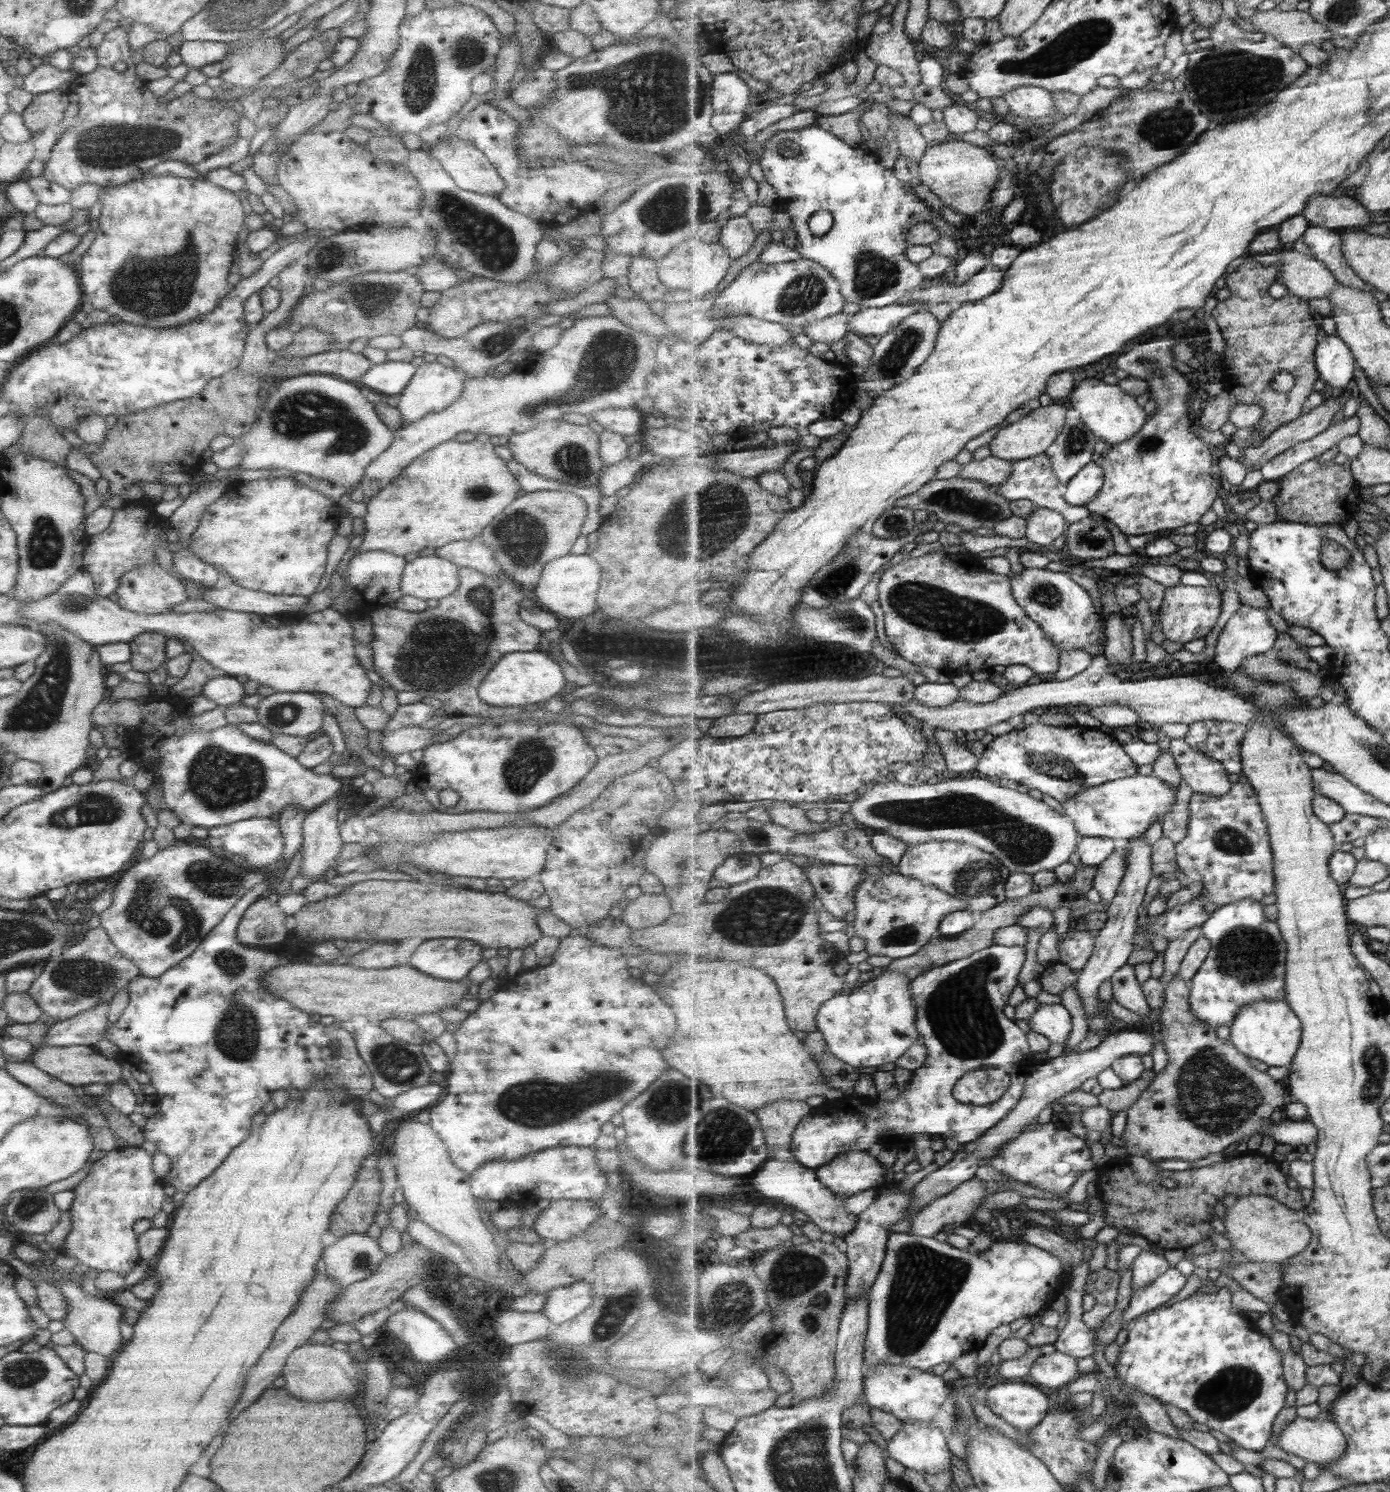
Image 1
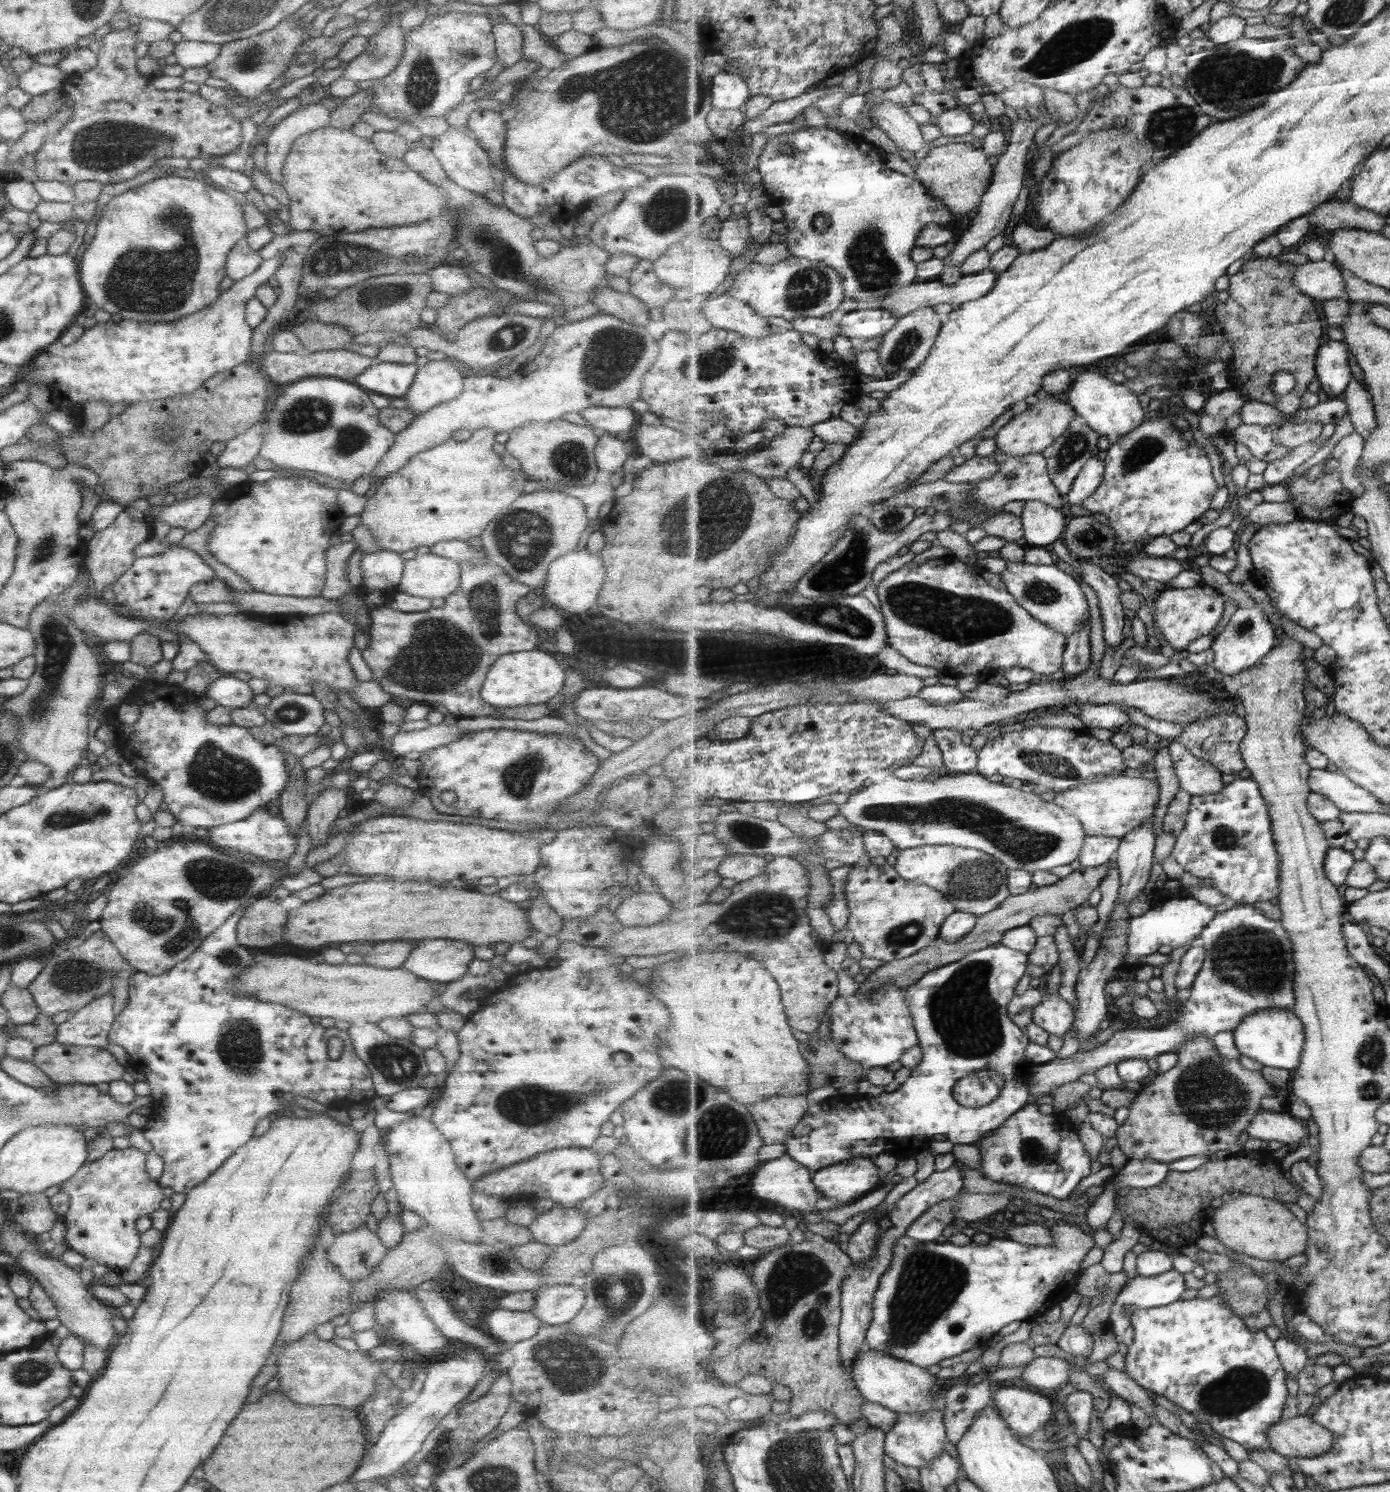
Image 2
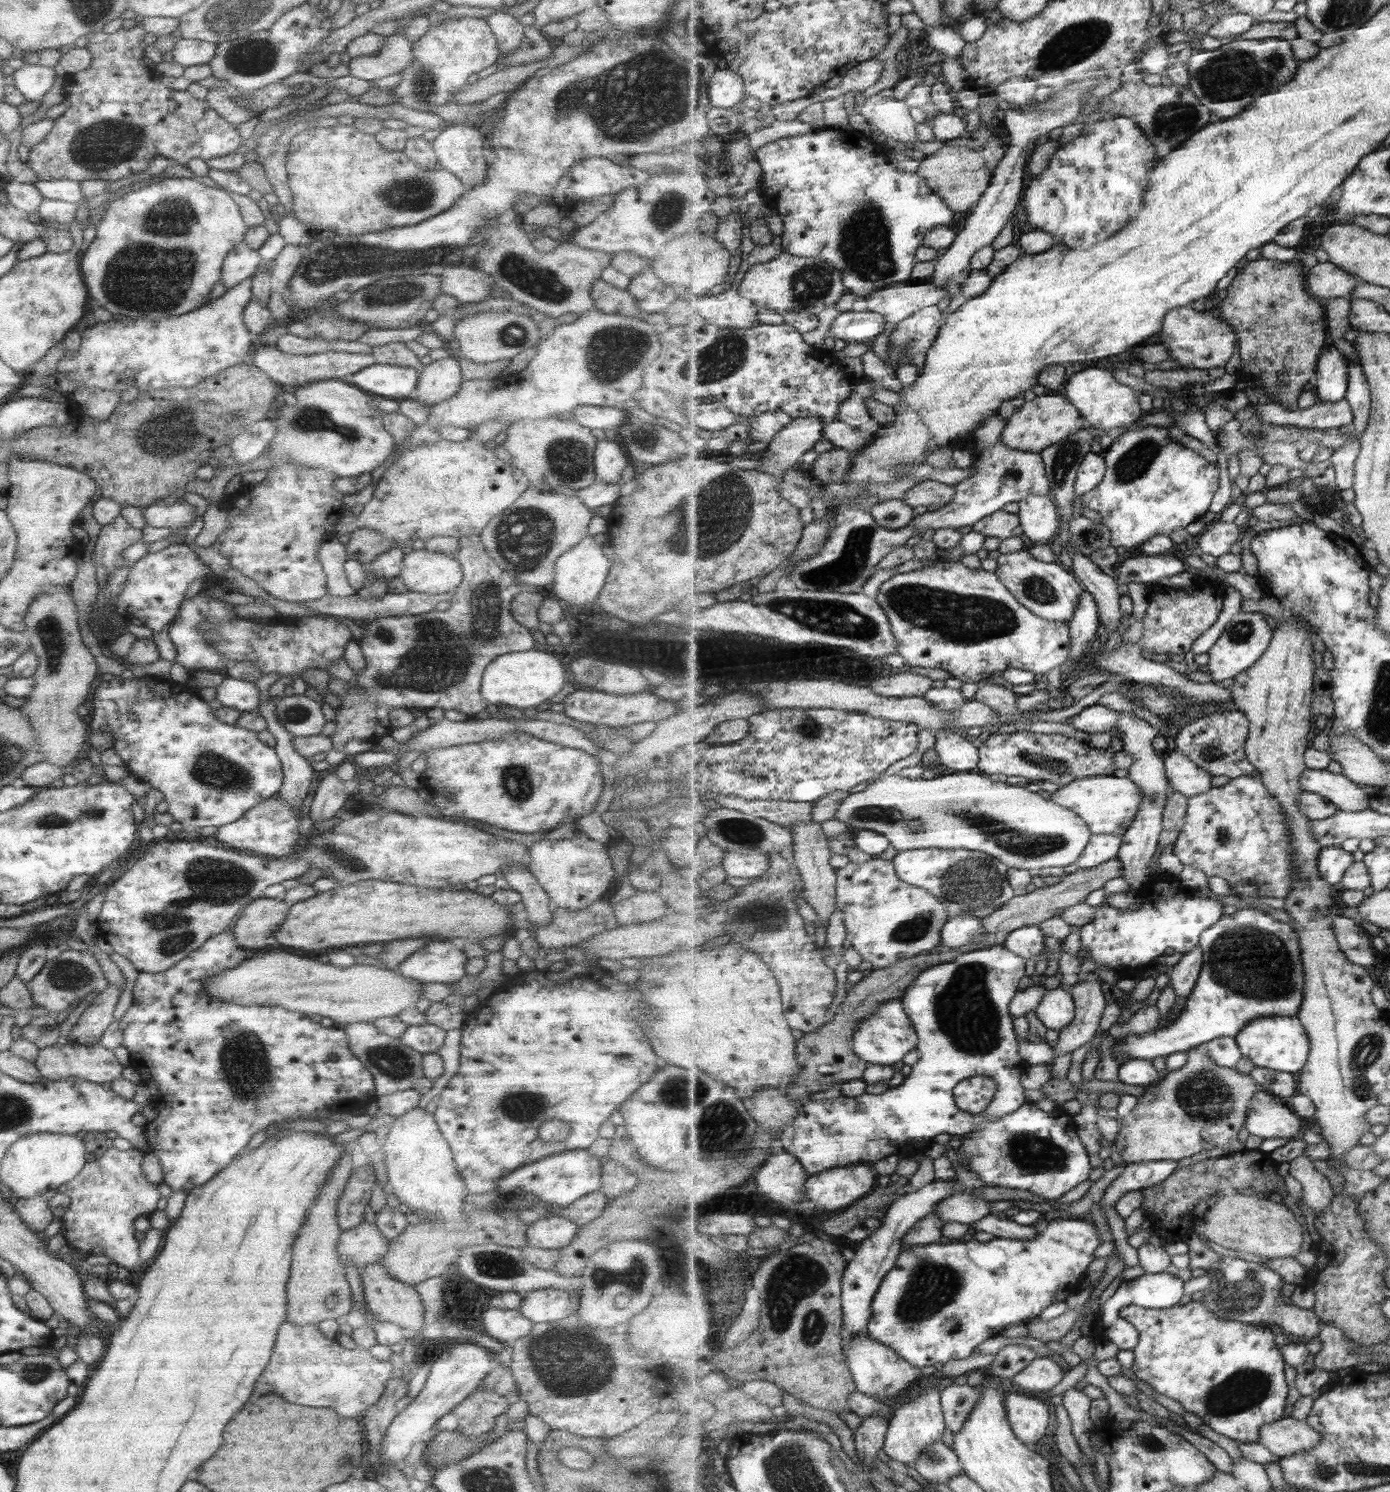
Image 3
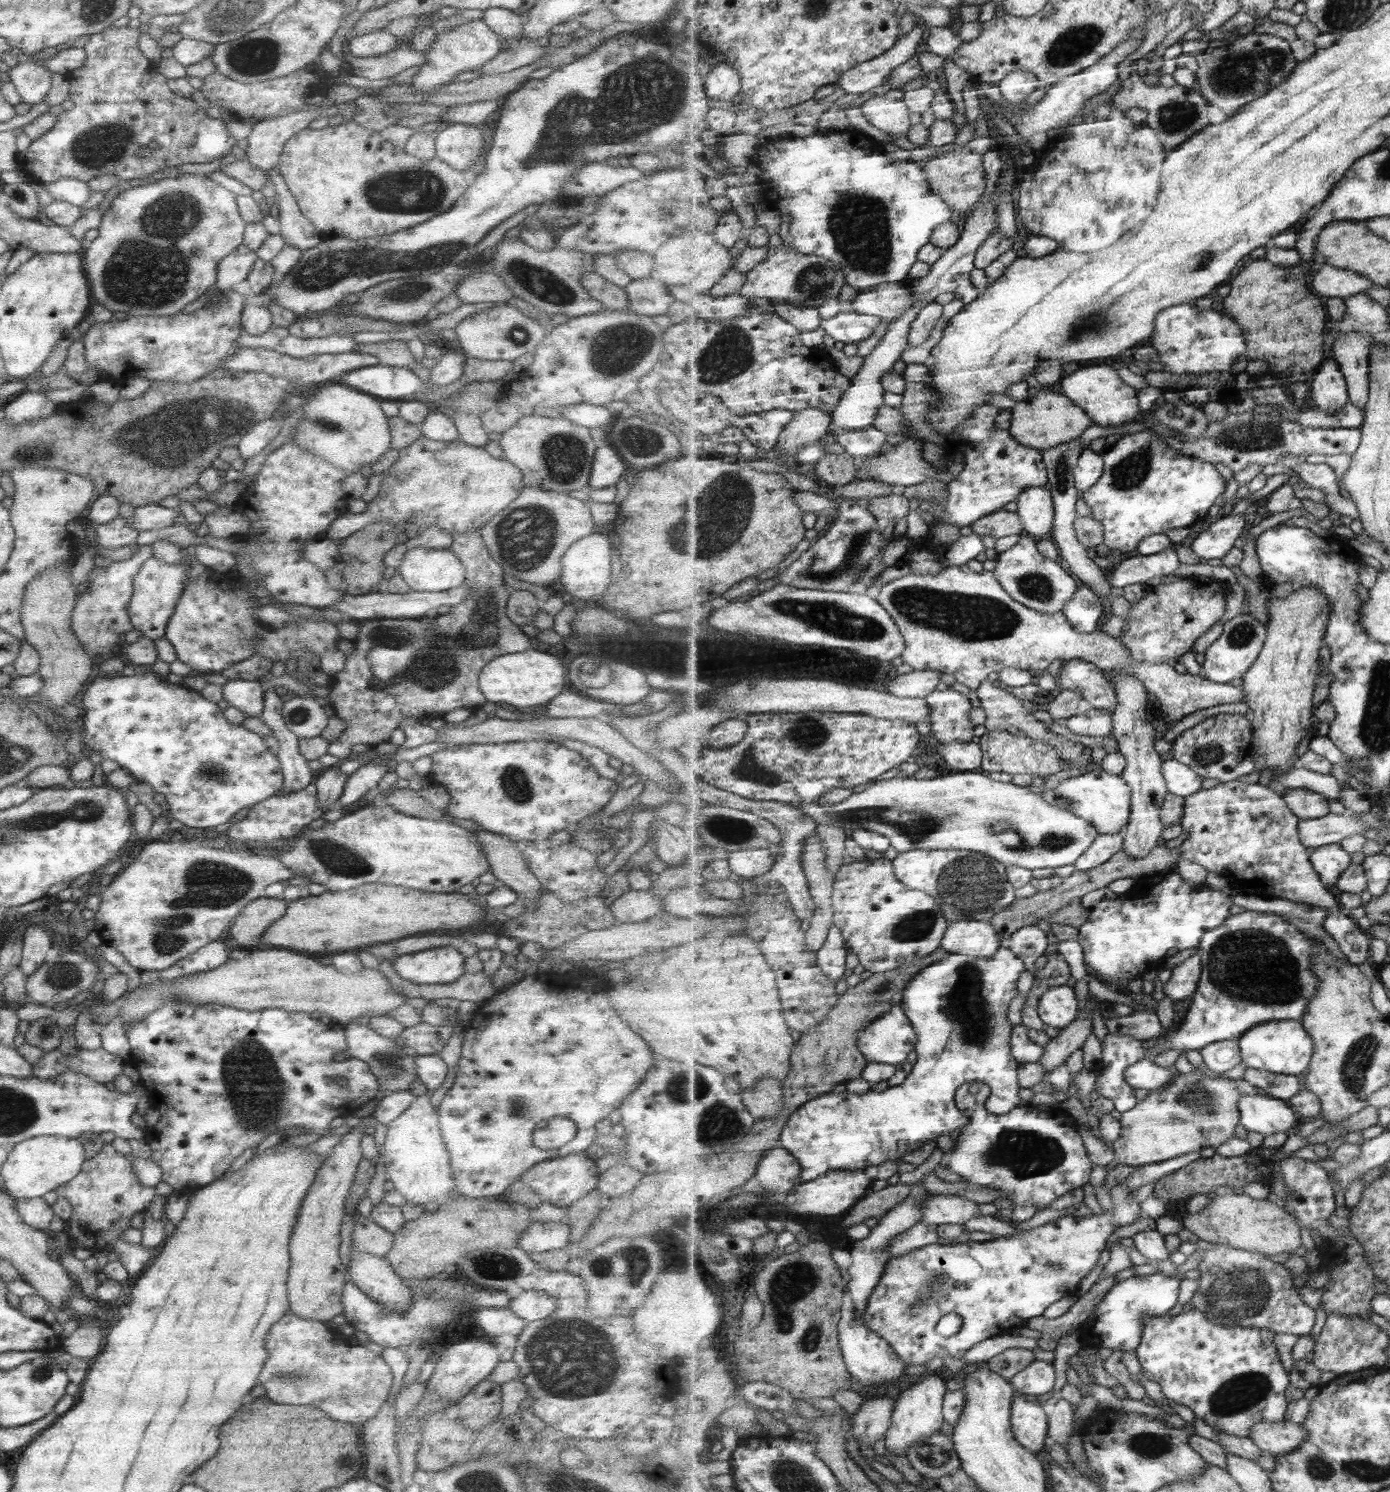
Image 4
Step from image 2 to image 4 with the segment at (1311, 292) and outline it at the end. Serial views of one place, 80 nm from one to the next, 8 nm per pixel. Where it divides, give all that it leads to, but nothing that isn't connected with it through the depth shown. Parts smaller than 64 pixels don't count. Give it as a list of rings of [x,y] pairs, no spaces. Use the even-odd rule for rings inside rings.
[[[1324,263],[1318,270],[1313,272],[1313,290],[1317,295],[1329,298],[1349,298],[1350,296],[1367,292],[1373,281],[1359,272],[1349,269],[1337,268]]]

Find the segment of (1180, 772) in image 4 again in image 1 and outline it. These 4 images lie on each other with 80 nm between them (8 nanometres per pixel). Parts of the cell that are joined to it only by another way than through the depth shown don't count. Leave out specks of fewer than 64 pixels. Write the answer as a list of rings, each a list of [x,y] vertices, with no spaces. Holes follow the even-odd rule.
[[[1181,737],[1170,741],[1169,750],[1181,772],[1181,778],[1195,793],[1225,796],[1232,791],[1230,772],[1221,761],[1199,752]]]

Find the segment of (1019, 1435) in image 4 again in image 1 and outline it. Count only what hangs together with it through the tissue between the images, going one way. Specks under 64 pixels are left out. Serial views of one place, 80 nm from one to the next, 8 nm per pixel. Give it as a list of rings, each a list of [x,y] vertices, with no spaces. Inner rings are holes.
[[[1007,1382],[991,1387],[987,1391],[985,1404],[1016,1429],[1036,1427],[1053,1408],[1043,1390],[1025,1382]]]

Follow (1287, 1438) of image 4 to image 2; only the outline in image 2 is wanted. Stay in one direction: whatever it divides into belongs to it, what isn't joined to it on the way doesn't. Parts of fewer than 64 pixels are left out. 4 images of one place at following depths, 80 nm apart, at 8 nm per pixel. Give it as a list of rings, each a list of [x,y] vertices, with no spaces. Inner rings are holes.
[[[1307,1415],[1281,1420],[1268,1430],[1270,1449],[1291,1459],[1318,1458],[1333,1449],[1333,1432]]]

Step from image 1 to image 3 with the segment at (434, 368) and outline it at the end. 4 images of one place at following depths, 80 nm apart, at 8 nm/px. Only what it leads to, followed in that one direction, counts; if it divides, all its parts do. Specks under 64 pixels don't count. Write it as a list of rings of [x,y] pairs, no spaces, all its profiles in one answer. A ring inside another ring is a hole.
[[[452,355],[429,362],[417,376],[416,402],[433,407],[455,395],[462,382],[457,359]]]

